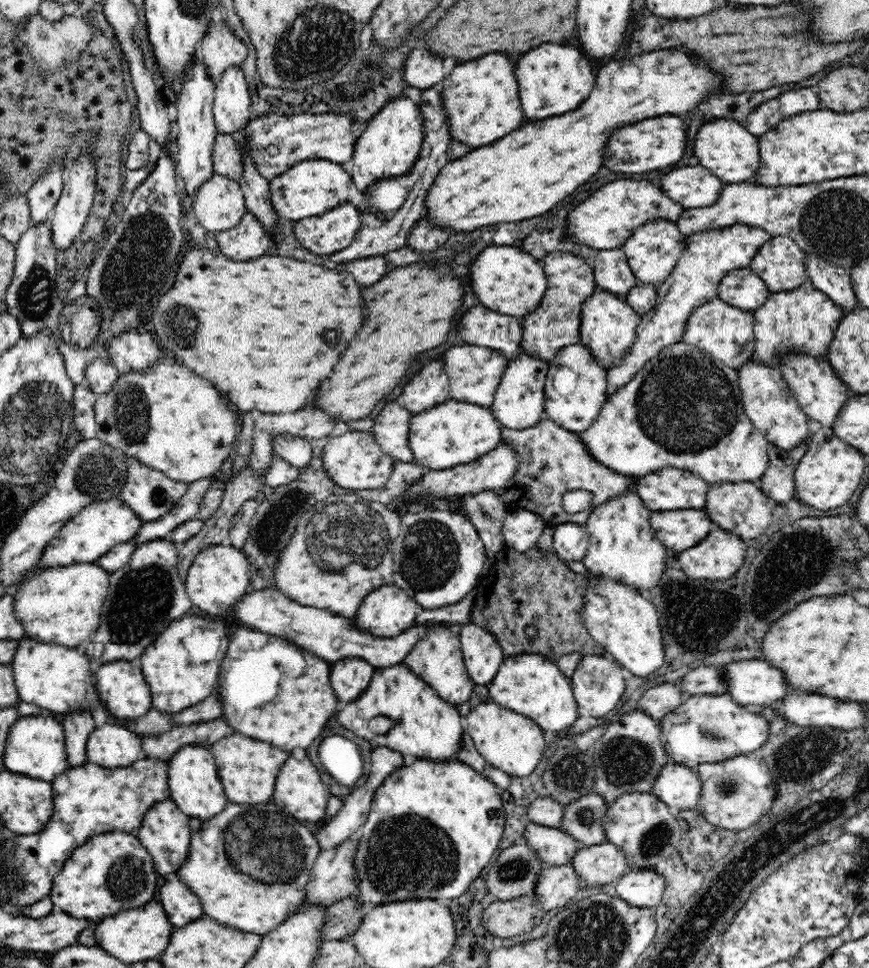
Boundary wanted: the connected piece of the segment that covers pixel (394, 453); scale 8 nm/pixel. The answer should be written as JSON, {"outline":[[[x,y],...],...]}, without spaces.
{"outline":[[[400,400],[384,404],[382,412],[374,420],[372,436],[394,461],[413,463],[415,459],[409,446],[408,428],[412,414],[402,406]]]}

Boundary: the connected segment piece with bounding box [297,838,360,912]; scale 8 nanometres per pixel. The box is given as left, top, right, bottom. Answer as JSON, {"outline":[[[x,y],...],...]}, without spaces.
{"outline":[[[358,838],[345,840],[336,848],[320,851],[310,870],[311,877],[306,884],[306,898],[297,912],[310,908],[310,905],[326,905],[329,908],[336,901],[356,895],[358,882],[360,882],[356,875],[356,867],[354,867],[356,848],[358,848]]]}

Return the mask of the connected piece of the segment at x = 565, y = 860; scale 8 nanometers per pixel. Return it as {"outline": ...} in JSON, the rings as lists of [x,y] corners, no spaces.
{"outline":[[[528,821],[524,828],[523,841],[538,851],[545,866],[570,865],[582,844],[570,838],[562,829],[542,826]]]}

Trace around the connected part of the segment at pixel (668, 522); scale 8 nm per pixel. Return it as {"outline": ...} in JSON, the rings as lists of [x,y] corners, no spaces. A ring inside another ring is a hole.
{"outline":[[[702,510],[651,511],[649,521],[654,536],[666,548],[680,553],[698,544],[716,527]]]}

